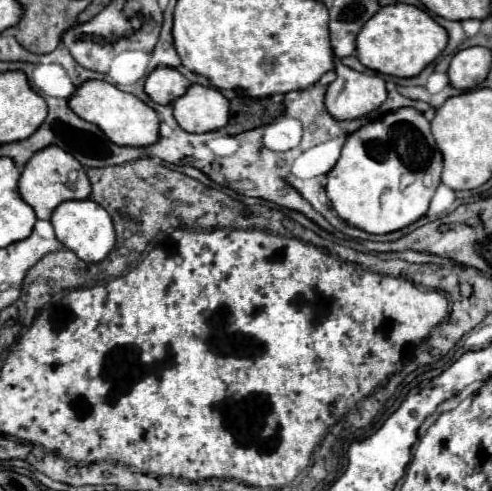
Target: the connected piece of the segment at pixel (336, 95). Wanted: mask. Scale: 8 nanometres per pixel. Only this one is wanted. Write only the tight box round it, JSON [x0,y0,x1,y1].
[326,64,386,120]

